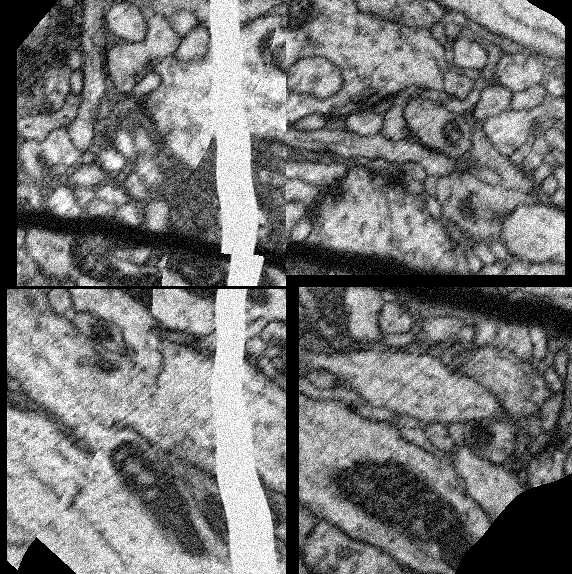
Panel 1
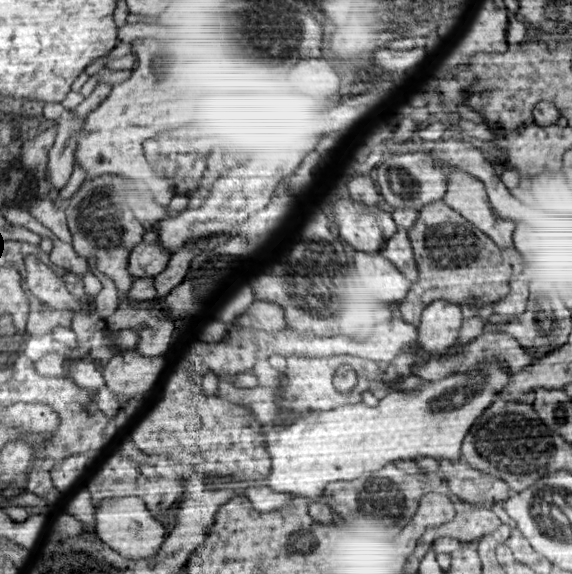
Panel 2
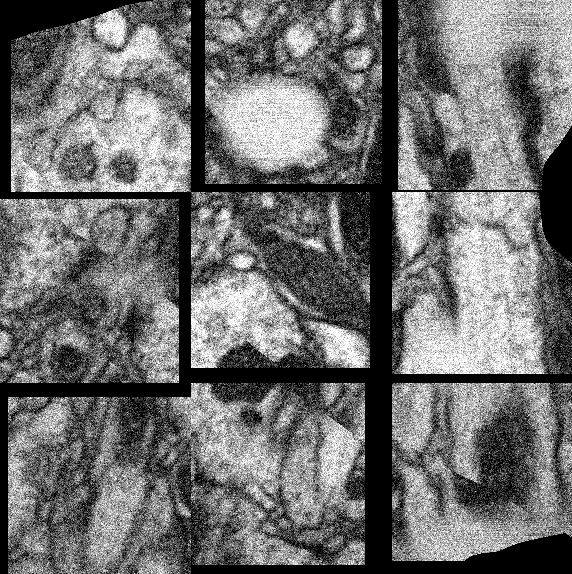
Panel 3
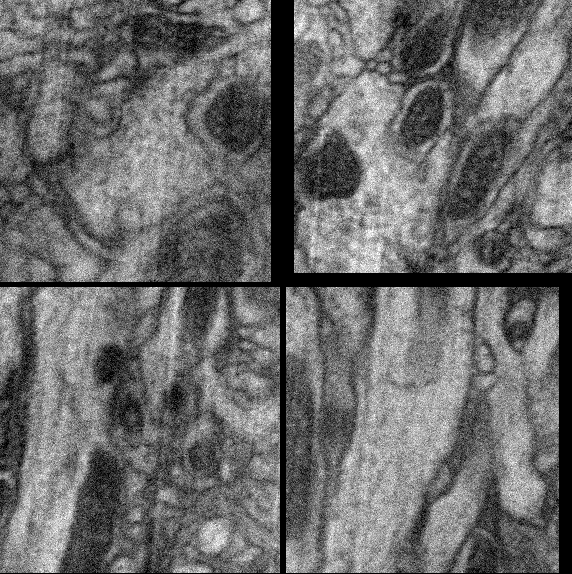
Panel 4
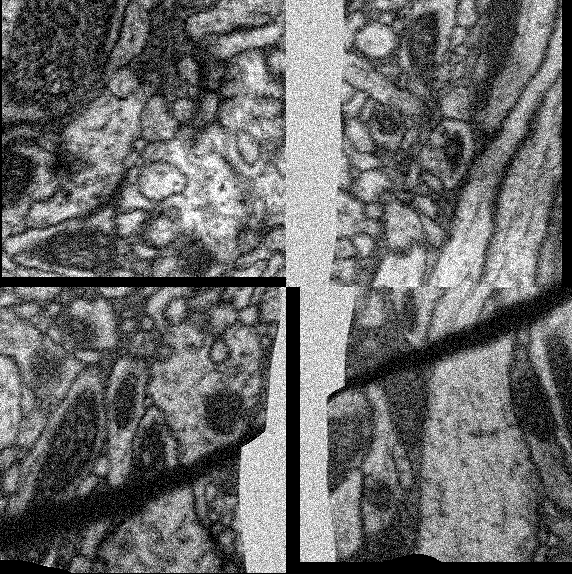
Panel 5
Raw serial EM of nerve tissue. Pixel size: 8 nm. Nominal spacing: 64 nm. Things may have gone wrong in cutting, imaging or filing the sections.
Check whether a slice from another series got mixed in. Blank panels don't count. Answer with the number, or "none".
2

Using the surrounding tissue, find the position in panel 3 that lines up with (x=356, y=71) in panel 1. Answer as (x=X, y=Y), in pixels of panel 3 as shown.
(x=61, y=245)

